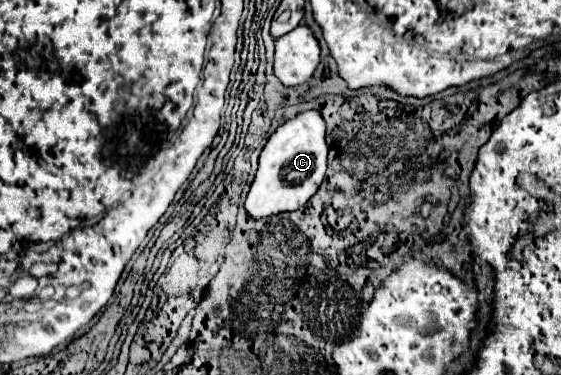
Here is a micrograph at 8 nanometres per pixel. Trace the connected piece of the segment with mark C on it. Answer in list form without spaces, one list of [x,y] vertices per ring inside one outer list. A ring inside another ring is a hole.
[[[318,111],[298,113],[288,123],[280,125],[264,145],[258,171],[250,185],[248,197],[244,201],[244,209],[250,219],[258,221],[264,217],[272,217],[284,211],[300,209],[320,187],[326,173],[326,123]]]

